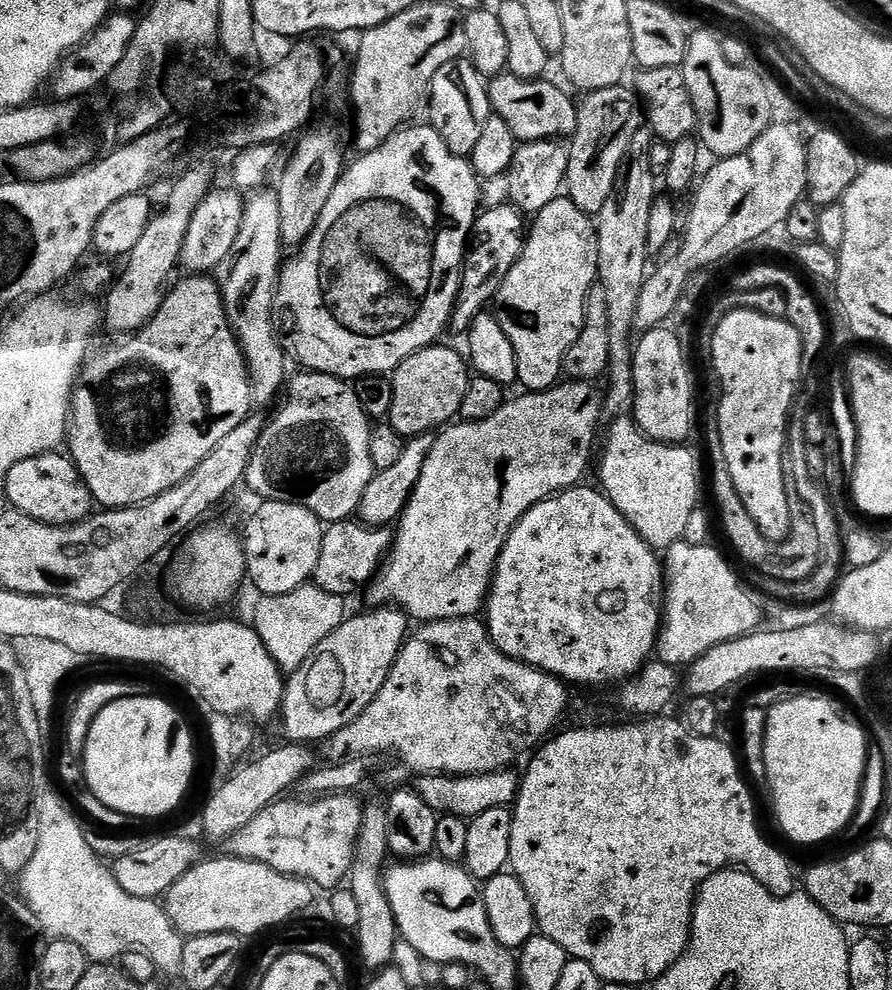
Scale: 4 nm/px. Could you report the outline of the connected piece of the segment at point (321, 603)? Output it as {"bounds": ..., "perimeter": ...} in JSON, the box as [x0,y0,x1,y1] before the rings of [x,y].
{"bounds":[250,582,346,674],"perimeter":[[[314,582],[303,584],[298,590],[290,590],[290,594],[260,596],[257,601],[250,623],[258,638],[262,638],[262,646],[266,646],[270,658],[274,658],[284,674],[298,671],[322,640],[334,633],[346,619],[345,597],[326,594],[326,590]]]}

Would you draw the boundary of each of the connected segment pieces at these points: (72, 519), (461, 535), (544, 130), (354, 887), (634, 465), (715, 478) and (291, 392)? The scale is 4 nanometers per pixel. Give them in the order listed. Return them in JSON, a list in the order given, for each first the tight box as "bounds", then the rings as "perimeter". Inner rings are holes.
[{"bounds":[2,451,94,524],"perimeter":[[[59,451],[41,452],[26,458],[26,462],[18,462],[18,466],[6,474],[2,492],[15,511],[41,520],[44,524],[77,524],[79,520],[88,519],[94,512],[92,495],[80,477],[80,471],[67,455]]]},{"bounds":[367,378,602,622],"perimeter":[[[568,378],[544,392],[525,391],[517,400],[509,399],[498,414],[485,420],[445,427],[436,436],[434,450],[422,466],[422,478],[395,525],[392,548],[367,589],[368,604],[398,606],[416,622],[476,616],[485,607],[502,546],[526,510],[566,488],[577,487],[588,463],[593,463],[592,443],[596,426],[602,422],[602,392],[594,385]]]},{"bounds":[487,74,576,142],"perimeter":[[[511,74],[493,76],[487,81],[488,104],[491,111],[509,127],[509,130],[520,142],[530,140],[556,140],[571,137],[576,130],[576,105],[573,97],[568,97],[556,84],[547,84],[547,79],[518,80]]]},{"bounds":[348,802,399,970],"perimeter":[[[383,802],[364,804],[362,826],[356,840],[356,854],[348,875],[348,889],[354,894],[359,911],[358,924],[354,936],[358,938],[360,956],[366,967],[379,970],[387,967],[393,960],[399,932],[388,895],[385,893],[383,873],[386,858],[389,859],[389,818],[387,805]]]},{"bounds":[599,415,701,550],"perimeter":[[[631,415],[622,416],[607,425],[608,437],[604,440],[604,453],[599,453],[600,484],[605,496],[616,507],[618,514],[634,526],[634,530],[652,548],[667,550],[671,544],[676,544],[684,538],[686,521],[690,514],[701,503],[700,501],[700,468],[696,465],[696,456],[688,446],[678,444],[663,444],[651,440],[645,432],[641,432]]]},{"bounds":[706,452,818,580],"perimeter":[[[706,452],[706,460],[712,463],[712,496],[716,499],[716,512],[720,515],[724,536],[732,543],[733,550],[750,567],[757,568],[761,577],[770,580],[801,580],[810,575],[818,562],[818,530],[814,530],[812,515],[803,502],[797,502],[792,512],[791,536],[783,541],[782,546],[774,546],[773,541],[766,539],[762,530],[758,530],[754,518],[746,514],[746,506],[742,506],[742,498],[738,498],[738,490],[734,490],[724,452]]]},{"bounds":[246,372,374,524],"perimeter":[[[310,372],[299,373],[287,381],[288,397],[284,405],[276,412],[273,420],[264,425],[262,434],[254,446],[254,454],[250,458],[246,488],[260,495],[261,501],[277,500],[306,506],[306,510],[320,519],[321,522],[336,524],[339,520],[347,520],[357,515],[362,494],[370,482],[374,471],[370,462],[370,434],[373,425],[362,410],[362,402],[358,402],[356,389],[349,381],[338,376]]]}]

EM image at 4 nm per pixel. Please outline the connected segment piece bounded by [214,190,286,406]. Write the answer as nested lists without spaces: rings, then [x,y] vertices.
[[[260,190],[249,199],[244,205],[244,213],[242,214],[242,226],[241,232],[238,234],[238,238],[234,241],[234,246],[230,249],[230,254],[227,254],[226,258],[214,271],[214,279],[218,287],[220,287],[220,296],[224,299],[224,315],[228,317],[228,325],[232,328],[232,335],[236,337],[236,342],[240,346],[240,351],[244,357],[244,366],[248,369],[248,383],[252,385],[252,402],[253,405],[260,406],[260,404],[266,404],[276,396],[276,391],[283,389],[286,384],[286,375],[284,376],[284,363],[286,363],[286,357],[284,355],[284,349],[280,347],[280,339],[276,337],[276,328],[272,325],[272,303],[276,297],[276,282],[280,279],[280,270],[282,267],[282,259],[280,260],[280,252],[285,251],[284,243],[282,242],[282,217],[280,208],[278,206],[278,194],[274,190]]]

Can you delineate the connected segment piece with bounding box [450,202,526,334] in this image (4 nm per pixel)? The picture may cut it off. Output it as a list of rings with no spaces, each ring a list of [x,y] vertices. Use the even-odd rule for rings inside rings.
[[[513,204],[485,208],[477,215],[476,225],[472,227],[472,235],[468,242],[464,267],[460,278],[460,293],[456,295],[456,309],[452,311],[451,331],[467,333],[474,318],[485,315],[484,308],[493,303],[514,262],[524,249],[526,239],[526,216]],[[525,220],[525,224],[524,224]]]

